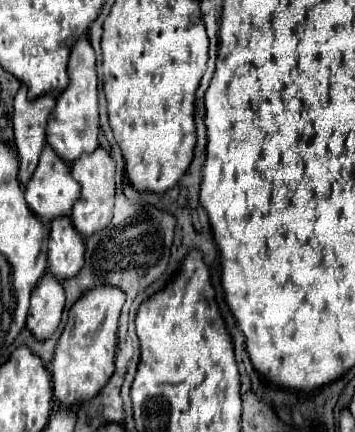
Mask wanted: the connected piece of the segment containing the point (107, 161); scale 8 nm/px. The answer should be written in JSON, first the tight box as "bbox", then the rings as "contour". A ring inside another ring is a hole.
{"bbox":[72,147,116,237],"contour":[[[98,147],[88,157],[80,157],[72,163],[72,177],[82,185],[82,193],[78,201],[72,207],[72,225],[76,225],[76,231],[84,237],[96,233],[98,229],[104,229],[110,223],[112,207],[114,207],[114,173],[116,173],[116,161],[112,159],[110,151],[104,147]]]}

